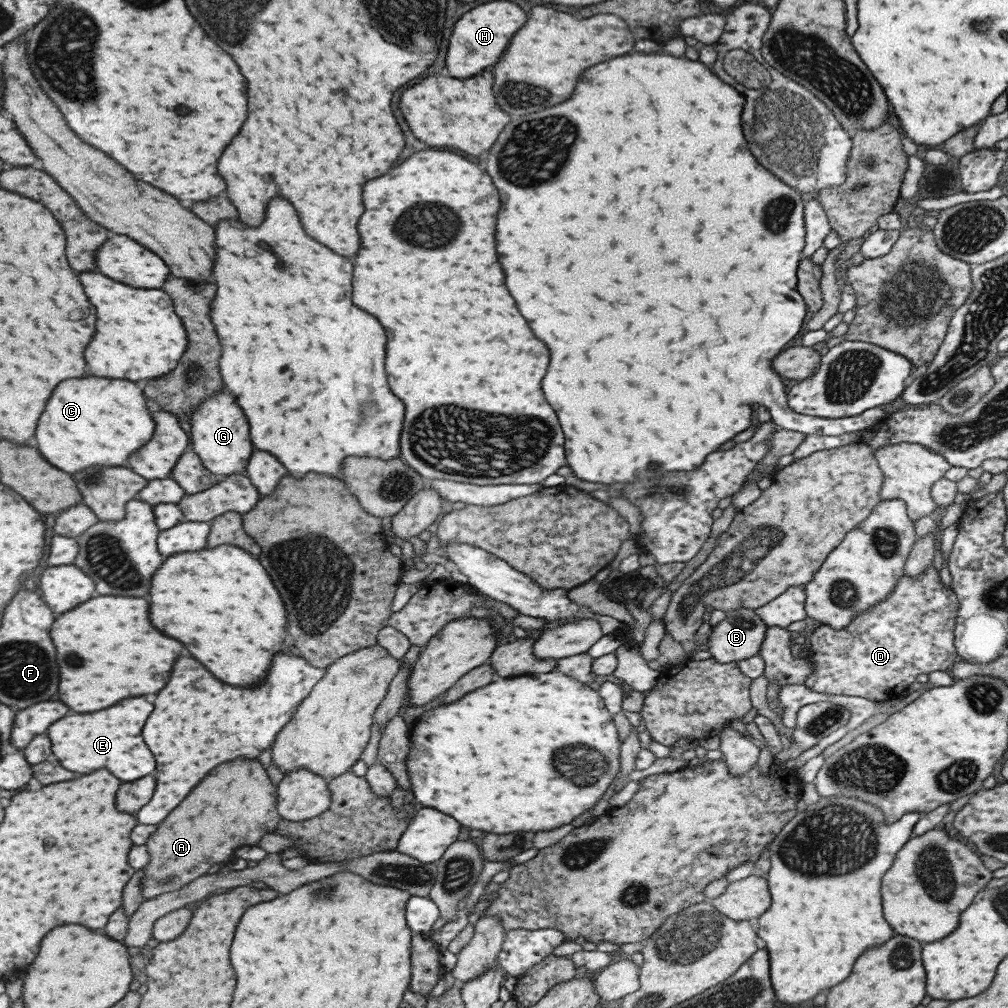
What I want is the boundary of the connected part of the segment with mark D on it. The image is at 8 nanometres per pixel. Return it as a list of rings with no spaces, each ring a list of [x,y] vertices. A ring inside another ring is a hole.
[[[934,564],[916,578],[904,574],[886,600],[854,616],[850,624],[846,624],[846,628],[834,630],[828,624],[821,624],[816,628],[810,638],[811,650],[808,654],[814,659],[814,672],[806,678],[805,685],[820,694],[862,696],[880,702],[901,697],[906,688],[916,680],[916,676],[930,674],[934,670],[946,671],[959,660],[954,646],[958,607],[954,590],[942,584]]]

